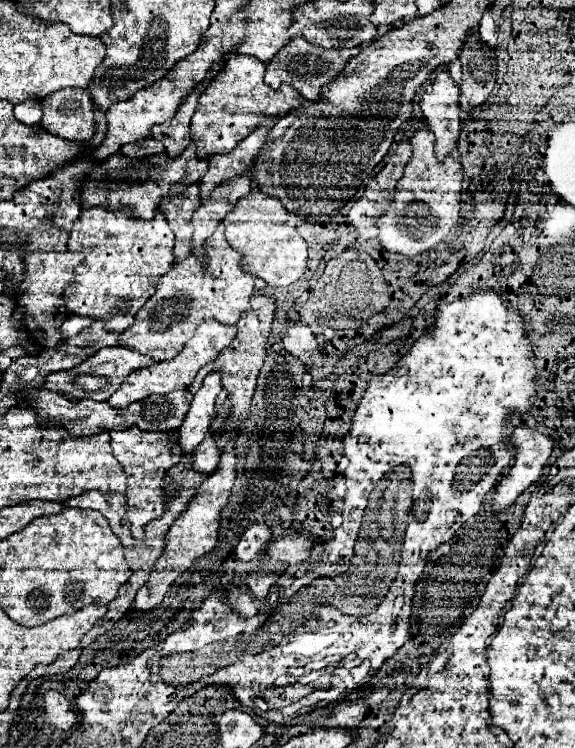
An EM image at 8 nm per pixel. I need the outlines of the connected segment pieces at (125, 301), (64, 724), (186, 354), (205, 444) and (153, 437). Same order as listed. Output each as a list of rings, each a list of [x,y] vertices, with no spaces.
[[[100,207],[82,211],[70,231],[68,249],[82,253],[84,263],[74,269],[74,281],[64,289],[66,311],[92,321],[104,319],[108,331],[128,329],[136,311],[154,293],[156,279],[172,265],[172,247],[172,229],[160,211],[152,221],[140,221],[128,213],[112,213]]]
[[[48,691],[44,695],[44,703],[46,703],[44,711],[50,719],[50,725],[54,725],[56,729],[68,731],[78,723],[76,713],[74,713],[74,705],[64,695],[60,695],[58,691]]]
[[[206,319],[200,327],[196,327],[194,335],[188,339],[188,343],[182,347],[182,351],[168,361],[160,361],[154,363],[150,367],[142,367],[132,371],[132,375],[128,375],[128,379],[124,383],[120,383],[118,391],[108,399],[108,405],[114,409],[124,409],[134,401],[146,399],[150,395],[164,395],[168,391],[178,391],[178,389],[188,389],[190,383],[194,381],[196,373],[210,361],[214,361],[226,347],[230,347],[230,343],[236,339],[236,325],[222,325],[216,323],[212,319]]]
[[[204,439],[192,453],[190,453],[190,465],[194,471],[210,473],[216,469],[220,459],[220,447],[214,439]]]
[[[128,427],[122,431],[110,431],[112,437],[112,451],[118,463],[122,465],[126,477],[128,477],[128,489],[126,489],[126,505],[128,505],[128,521],[132,535],[136,539],[144,537],[144,525],[150,519],[156,519],[164,513],[164,483],[162,477],[166,469],[174,467],[180,461],[180,449],[176,447],[176,453],[170,453],[172,445],[166,439],[166,433],[148,433],[140,431],[138,427]]]

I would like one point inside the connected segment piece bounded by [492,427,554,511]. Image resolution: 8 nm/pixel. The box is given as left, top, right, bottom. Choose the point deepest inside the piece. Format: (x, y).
(532, 448)

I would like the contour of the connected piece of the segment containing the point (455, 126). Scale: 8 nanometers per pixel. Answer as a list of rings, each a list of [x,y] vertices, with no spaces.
[[[448,65],[438,67],[436,77],[432,79],[432,91],[426,91],[420,99],[424,121],[436,137],[436,157],[444,159],[456,147],[460,135],[460,117],[458,117],[458,85],[450,77]]]

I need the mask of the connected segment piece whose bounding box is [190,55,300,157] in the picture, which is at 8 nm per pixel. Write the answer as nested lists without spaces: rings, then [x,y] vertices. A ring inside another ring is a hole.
[[[230,55],[228,63],[224,65],[224,71],[220,71],[218,77],[214,77],[206,91],[198,99],[196,113],[192,117],[190,129],[192,139],[198,145],[198,157],[210,157],[216,153],[228,153],[232,151],[256,125],[262,123],[268,115],[286,115],[294,109],[296,97],[300,93],[284,83],[284,87],[272,91],[264,83],[266,63],[260,63],[260,59],[248,59],[248,55]]]

